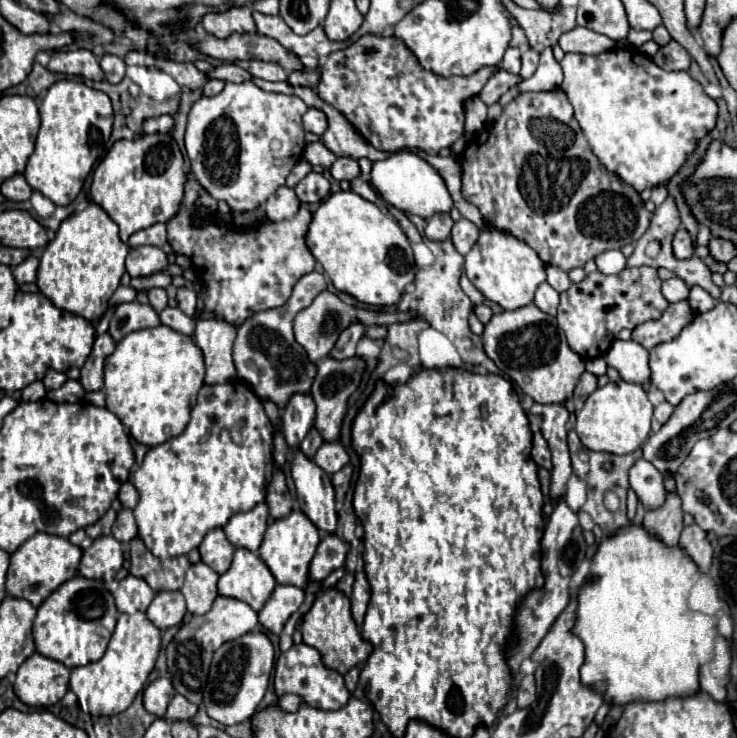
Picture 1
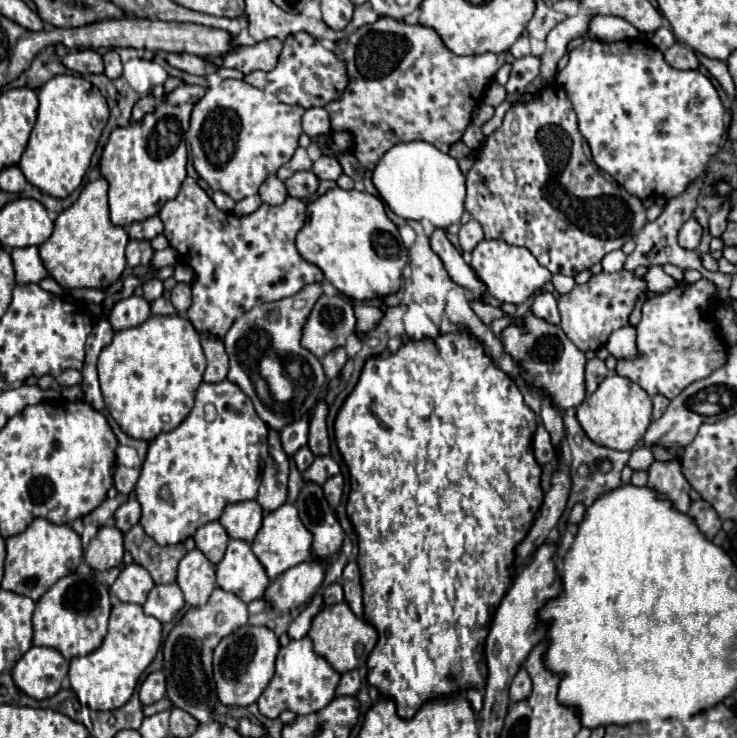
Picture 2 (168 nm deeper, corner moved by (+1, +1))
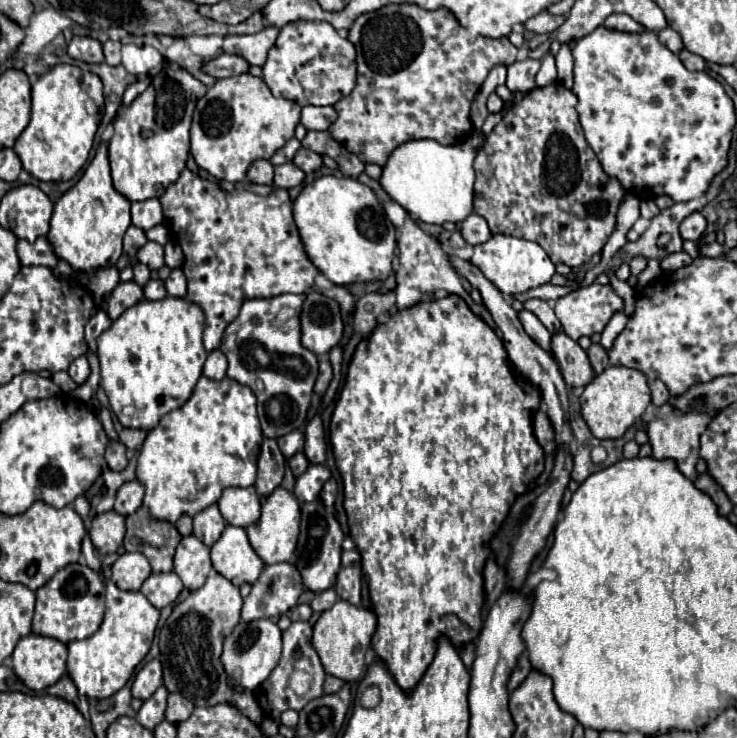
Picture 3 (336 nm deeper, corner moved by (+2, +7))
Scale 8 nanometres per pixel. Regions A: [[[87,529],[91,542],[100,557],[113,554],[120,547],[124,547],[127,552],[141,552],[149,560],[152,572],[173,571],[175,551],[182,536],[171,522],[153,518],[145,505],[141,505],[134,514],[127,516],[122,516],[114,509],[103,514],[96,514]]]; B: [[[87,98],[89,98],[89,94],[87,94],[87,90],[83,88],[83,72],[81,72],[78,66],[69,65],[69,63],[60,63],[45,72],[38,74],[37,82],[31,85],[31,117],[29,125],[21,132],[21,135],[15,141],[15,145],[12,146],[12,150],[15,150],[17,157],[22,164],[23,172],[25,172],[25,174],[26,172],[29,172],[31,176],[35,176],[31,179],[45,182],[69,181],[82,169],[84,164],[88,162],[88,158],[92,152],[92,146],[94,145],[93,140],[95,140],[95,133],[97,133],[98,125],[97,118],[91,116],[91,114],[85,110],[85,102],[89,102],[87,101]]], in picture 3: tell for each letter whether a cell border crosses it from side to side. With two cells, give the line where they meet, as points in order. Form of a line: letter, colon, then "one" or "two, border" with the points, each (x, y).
A: two, border (126, 516), (125, 533), (121, 542), (122, 546)
B: one

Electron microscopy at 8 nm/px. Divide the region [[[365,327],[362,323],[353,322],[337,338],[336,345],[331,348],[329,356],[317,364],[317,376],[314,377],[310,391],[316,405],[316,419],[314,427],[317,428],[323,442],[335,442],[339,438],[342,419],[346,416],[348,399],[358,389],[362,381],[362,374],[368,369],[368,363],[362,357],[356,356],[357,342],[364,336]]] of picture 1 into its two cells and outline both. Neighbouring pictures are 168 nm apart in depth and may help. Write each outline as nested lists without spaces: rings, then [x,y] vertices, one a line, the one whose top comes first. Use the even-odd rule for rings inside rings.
[[[353,322],[337,338],[336,345],[331,348],[329,357],[344,361],[356,356],[357,342],[364,336],[365,327],[362,323]]]
[[[327,356],[317,364],[317,376],[314,377],[310,391],[314,404],[316,405],[316,419],[314,427],[317,428],[323,442],[335,442],[339,438],[342,419],[346,416],[348,399],[358,389],[362,381],[362,374],[368,369],[368,363],[362,357],[351,357],[344,361]]]

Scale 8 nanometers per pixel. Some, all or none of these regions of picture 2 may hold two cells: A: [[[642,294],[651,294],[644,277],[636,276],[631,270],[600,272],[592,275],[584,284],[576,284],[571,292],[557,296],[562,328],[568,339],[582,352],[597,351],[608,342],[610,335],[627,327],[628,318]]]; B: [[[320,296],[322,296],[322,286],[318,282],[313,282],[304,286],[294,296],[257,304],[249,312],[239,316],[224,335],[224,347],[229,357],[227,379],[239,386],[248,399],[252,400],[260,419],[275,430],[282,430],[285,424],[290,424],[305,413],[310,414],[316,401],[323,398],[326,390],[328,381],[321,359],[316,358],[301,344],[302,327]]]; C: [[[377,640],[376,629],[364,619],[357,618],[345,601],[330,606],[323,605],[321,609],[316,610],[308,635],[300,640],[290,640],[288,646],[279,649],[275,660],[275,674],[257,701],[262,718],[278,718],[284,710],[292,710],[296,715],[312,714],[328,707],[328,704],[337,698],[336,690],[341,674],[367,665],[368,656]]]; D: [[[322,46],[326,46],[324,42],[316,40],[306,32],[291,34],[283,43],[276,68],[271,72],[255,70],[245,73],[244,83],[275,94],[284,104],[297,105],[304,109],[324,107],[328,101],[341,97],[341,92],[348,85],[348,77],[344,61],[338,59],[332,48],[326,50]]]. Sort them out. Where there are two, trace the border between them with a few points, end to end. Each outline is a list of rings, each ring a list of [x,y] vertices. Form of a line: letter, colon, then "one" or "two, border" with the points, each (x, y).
A: one
B: one
C: two, border (307, 636), (311, 639), (315, 651), (340, 675)
D: one

